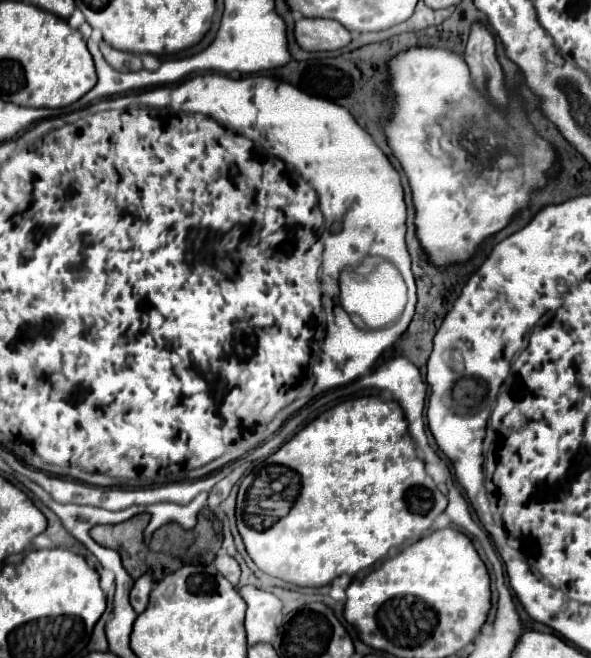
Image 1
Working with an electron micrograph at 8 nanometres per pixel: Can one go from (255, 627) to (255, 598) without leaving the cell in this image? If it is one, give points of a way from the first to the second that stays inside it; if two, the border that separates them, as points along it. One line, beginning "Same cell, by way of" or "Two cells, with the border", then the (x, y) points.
Same cell, by way of (258, 610)

